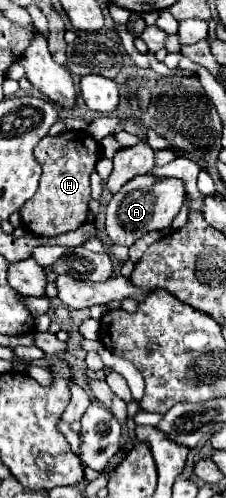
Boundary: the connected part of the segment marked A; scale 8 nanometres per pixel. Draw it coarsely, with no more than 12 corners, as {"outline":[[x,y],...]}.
{"outline":[[136,176],[106,208],[112,244],[132,246],[172,224],[178,178]]}

